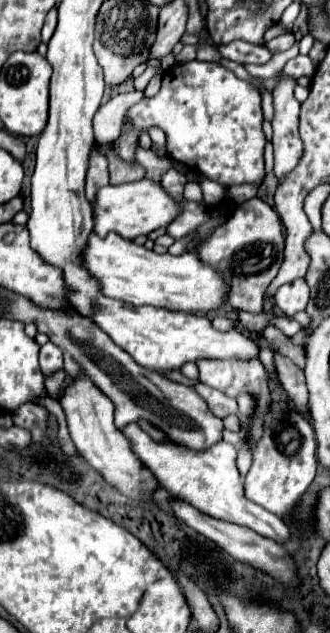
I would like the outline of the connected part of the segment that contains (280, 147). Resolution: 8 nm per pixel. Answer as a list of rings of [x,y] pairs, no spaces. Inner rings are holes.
[[[281,79],[275,89],[275,119],[273,119],[273,147],[275,147],[275,177],[281,183],[301,161],[303,143],[299,137],[299,101],[293,97],[291,79]]]

